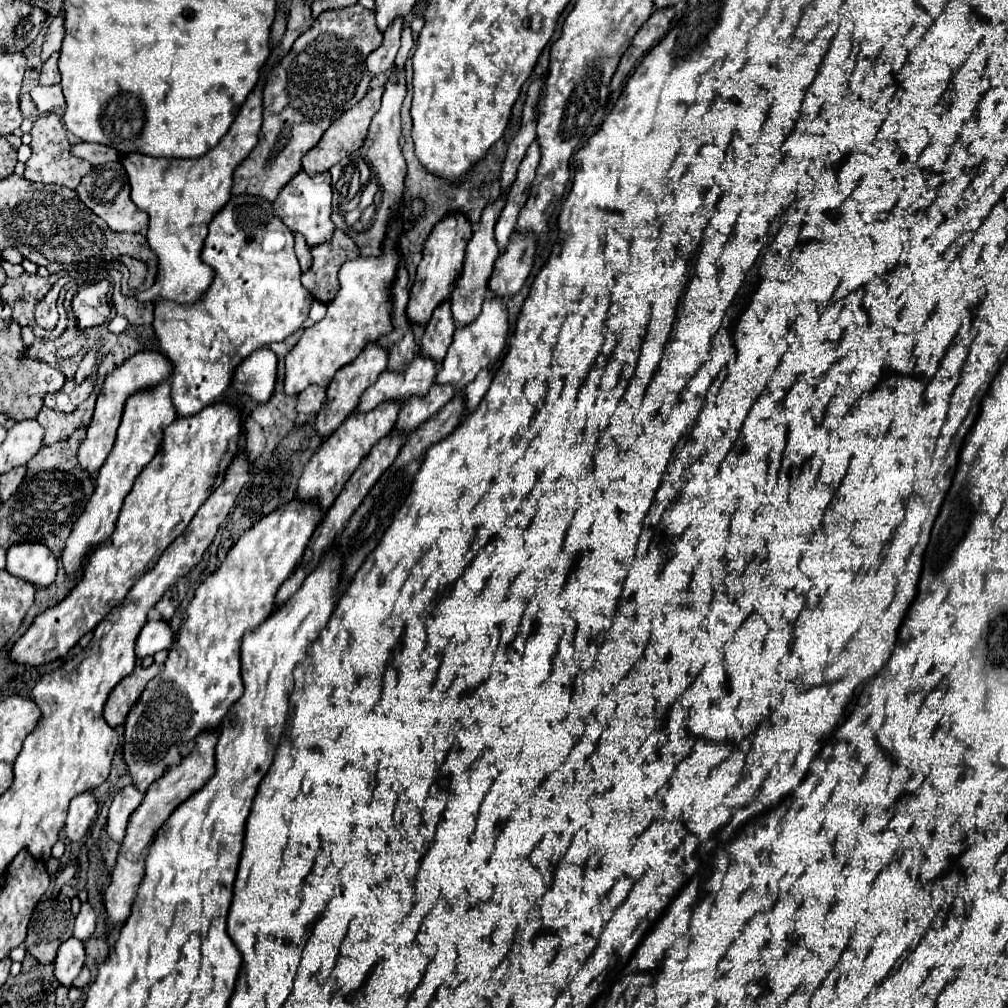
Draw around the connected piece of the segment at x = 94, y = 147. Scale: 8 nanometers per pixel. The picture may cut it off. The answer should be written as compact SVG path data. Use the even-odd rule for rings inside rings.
M78 143L72 147L72 153L80 159L86 159L92 165L102 165L102 163L120 159L120 153L116 149L100 145L100 143Z

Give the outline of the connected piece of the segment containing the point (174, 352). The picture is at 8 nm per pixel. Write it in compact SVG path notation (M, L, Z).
M232 195L228 205L224 205L224 209L210 223L210 233L202 249L202 261L216 271L216 277L200 303L178 305L174 301L156 301L154 305L152 325L160 349L166 351L174 365L172 403L180 417L190 417L220 401L232 383L236 367L256 349L284 341L298 331L308 317L310 303L314 301L314 297L300 283L302 273L294 255L292 231L282 221L278 223L272 213L272 203L260 197Z

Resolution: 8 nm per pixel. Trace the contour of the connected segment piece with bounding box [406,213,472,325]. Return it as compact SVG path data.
M460 213L454 217L444 217L444 221L436 223L436 229L432 229L432 233L424 245L424 257L418 265L416 281L410 289L410 301L406 307L406 315L412 325L426 325L432 317L432 311L450 297L454 283L462 273L464 251L466 251L470 237L472 237L472 225Z

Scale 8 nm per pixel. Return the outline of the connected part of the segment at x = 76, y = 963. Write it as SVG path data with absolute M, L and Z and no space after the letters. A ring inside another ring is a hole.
M70 937L58 949L58 955L54 961L54 977L62 985L72 985L82 965L84 965L84 943L76 937Z

